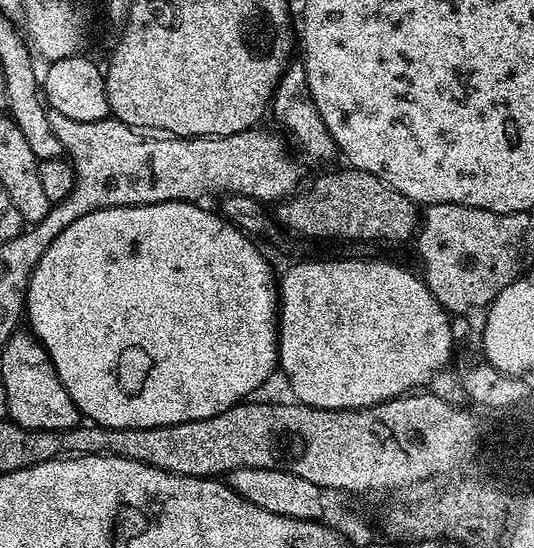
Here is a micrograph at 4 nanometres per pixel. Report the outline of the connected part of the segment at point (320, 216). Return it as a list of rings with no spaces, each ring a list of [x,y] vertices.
[[[351,166],[345,169],[320,176],[304,192],[281,201],[274,210],[275,221],[308,238],[409,241],[418,230],[418,206],[376,175]]]

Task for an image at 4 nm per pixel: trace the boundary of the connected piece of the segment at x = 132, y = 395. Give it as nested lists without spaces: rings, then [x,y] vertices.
[[[171,200],[171,201],[170,201],[170,202],[158,202],[158,203],[157,203],[157,204],[127,204],[127,205],[126,205],[126,206],[125,206],[125,207],[124,207],[124,208],[99,208],[99,209],[98,209],[98,210],[94,210],[94,211],[93,211],[93,212],[91,212],[91,213],[90,213],[90,214],[86,214],[86,215],[85,215],[85,216],[83,216],[83,217],[82,217],[82,218],[78,218],[78,222],[70,222],[70,226],[66,226],[66,230],[62,230],[62,234],[58,234],[58,238],[54,238],[54,242],[50,242],[50,246],[49,246],[49,247],[48,247],[48,249],[46,249],[46,251],[44,251],[44,253],[43,253],[43,254],[42,254],[42,258],[41,258],[41,259],[40,259],[40,261],[39,261],[39,262],[38,262],[38,266],[37,266],[37,267],[36,267],[36,269],[35,269],[35,270],[34,270],[34,274],[33,274],[33,275],[32,275],[32,281],[30,281],[30,282],[29,282],[29,283],[28,283],[28,299],[27,299],[27,301],[26,301],[26,324],[27,324],[27,320],[28,320],[28,324],[29,324],[29,325],[28,325],[28,324],[27,324],[27,327],[28,327],[28,328],[29,328],[29,329],[30,329],[30,331],[31,331],[31,333],[32,333],[32,335],[33,335],[33,336],[35,336],[35,337],[36,337],[36,339],[37,339],[37,340],[39,340],[39,342],[40,342],[40,345],[41,345],[41,346],[42,346],[42,347],[44,347],[44,348],[45,348],[45,350],[47,350],[47,352],[48,352],[48,356],[49,356],[49,358],[50,358],[50,359],[52,359],[52,365],[53,365],[53,366],[54,366],[54,370],[55,370],[55,371],[56,371],[56,373],[57,373],[57,374],[58,374],[58,378],[59,378],[59,379],[60,379],[60,381],[61,381],[61,382],[62,382],[62,386],[66,386],[66,394],[70,394],[70,398],[74,398],[74,406],[78,406],[78,410],[79,410],[79,411],[80,411],[80,414],[81,414],[81,417],[84,417],[84,418],[87,418],[87,419],[88,419],[88,420],[89,420],[89,421],[91,421],[91,423],[93,423],[93,424],[95,424],[95,425],[97,425],[97,426],[99,426],[99,427],[102,427],[102,428],[153,428],[153,427],[154,427],[154,426],[170,426],[170,425],[171,425],[171,424],[181,424],[181,423],[182,423],[182,422],[190,422],[190,421],[191,421],[191,420],[201,420],[201,419],[202,419],[202,418],[214,418],[214,414],[222,414],[222,410],[230,410],[230,409],[231,409],[231,408],[232,408],[232,407],[234,407],[234,406],[235,406],[235,404],[239,404],[239,403],[241,403],[241,402],[244,402],[244,401],[247,401],[247,400],[248,400],[248,399],[249,399],[249,397],[251,397],[251,396],[248,396],[248,395],[250,395],[250,394],[251,394],[251,392],[256,392],[256,391],[258,391],[258,390],[259,390],[259,388],[260,388],[260,387],[262,387],[262,386],[263,386],[263,384],[264,384],[264,383],[266,383],[266,382],[267,382],[267,380],[268,380],[268,379],[270,379],[270,378],[271,378],[271,376],[272,376],[272,371],[273,371],[273,372],[274,372],[274,373],[275,373],[275,372],[276,372],[276,371],[277,371],[277,368],[278,368],[278,280],[277,280],[277,277],[276,277],[276,276],[275,276],[275,275],[274,275],[274,276],[273,276],[273,277],[272,277],[272,268],[271,268],[271,266],[270,266],[270,265],[268,265],[268,260],[267,260],[267,258],[266,258],[266,257],[264,257],[264,256],[263,256],[263,254],[262,254],[262,253],[260,253],[260,252],[259,252],[259,250],[258,250],[258,249],[256,249],[256,248],[255,248],[255,246],[254,246],[254,245],[252,245],[252,244],[255,244],[255,243],[253,243],[253,241],[252,241],[252,240],[251,240],[251,239],[249,239],[249,237],[247,237],[247,236],[245,236],[245,235],[244,235],[244,233],[243,233],[243,232],[241,232],[241,231],[240,231],[240,229],[239,229],[239,228],[236,228],[236,227],[234,227],[234,225],[233,225],[233,224],[232,224],[232,223],[230,223],[230,221],[228,221],[228,220],[225,220],[225,219],[224,219],[224,217],[223,217],[223,216],[221,216],[221,215],[220,215],[220,213],[219,213],[219,211],[216,211],[216,210],[212,210],[212,212],[207,212],[207,210],[206,210],[206,209],[204,209],[204,208],[200,208],[200,207],[204,207],[204,206],[201,206],[201,205],[200,205],[200,204],[199,204],[199,203],[196,203],[196,202],[189,202],[189,201],[186,201],[186,200]]]

